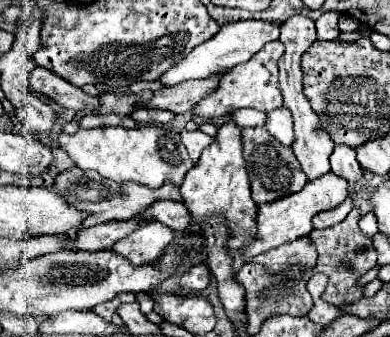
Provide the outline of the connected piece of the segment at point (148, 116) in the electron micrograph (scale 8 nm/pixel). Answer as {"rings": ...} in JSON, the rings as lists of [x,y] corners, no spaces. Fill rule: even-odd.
{"rings":[[[143,107],[143,109],[135,109],[131,113],[131,117],[137,121],[137,123],[169,123],[173,121],[175,113],[173,111],[163,111],[163,109],[151,109],[151,107]]]}

